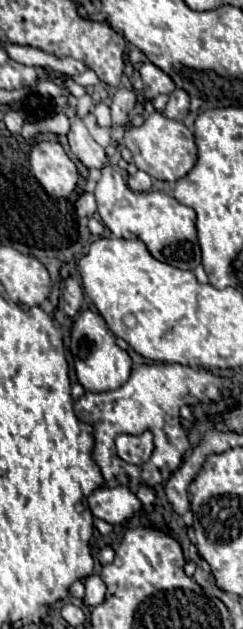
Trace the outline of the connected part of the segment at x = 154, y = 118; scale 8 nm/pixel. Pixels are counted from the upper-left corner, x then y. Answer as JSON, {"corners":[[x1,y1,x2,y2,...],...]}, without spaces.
{"corners":[[157,111,151,113,141,127,131,127,125,133,123,143,125,143,125,147,131,149,133,163,141,171,149,173,153,179,159,179,159,181,169,181,169,183,179,181,183,175,187,175,191,171,191,167,195,165,195,159,197,159,193,133,181,121,171,121]]}

